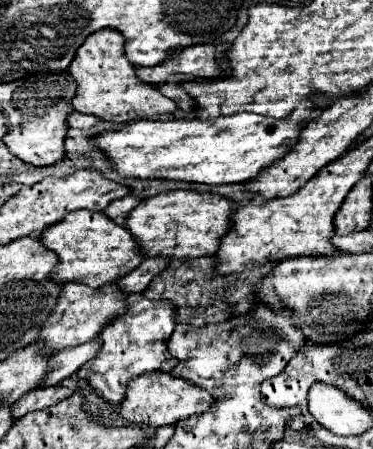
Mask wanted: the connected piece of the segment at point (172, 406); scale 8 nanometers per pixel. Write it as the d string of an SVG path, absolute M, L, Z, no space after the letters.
M147 372L139 378L131 380L131 386L127 386L127 396L121 402L121 416L131 424L149 424L149 426L167 426L175 424L183 418L189 418L193 414L205 412L215 404L215 398L203 390L201 386L195 386L189 380L171 376L169 372Z

